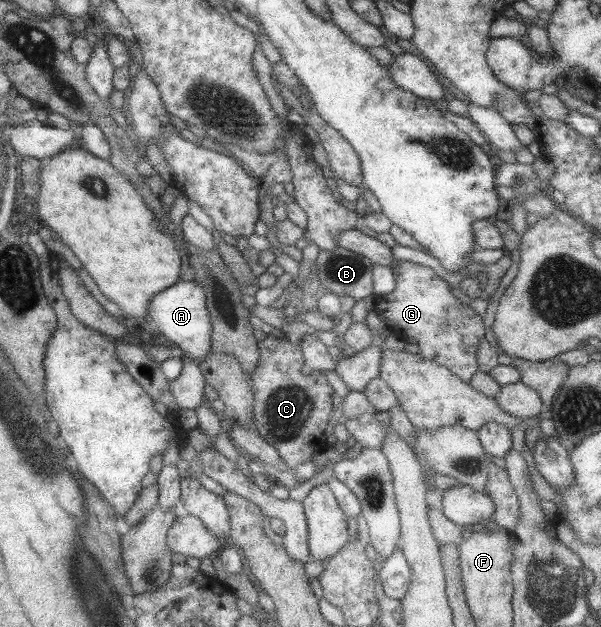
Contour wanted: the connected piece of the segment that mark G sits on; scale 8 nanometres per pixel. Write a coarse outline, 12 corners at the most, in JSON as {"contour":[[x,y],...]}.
{"contour":[[393,261],[373,310],[469,383],[483,320],[433,269]]}

